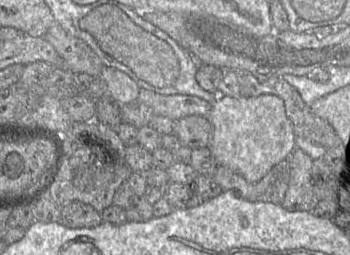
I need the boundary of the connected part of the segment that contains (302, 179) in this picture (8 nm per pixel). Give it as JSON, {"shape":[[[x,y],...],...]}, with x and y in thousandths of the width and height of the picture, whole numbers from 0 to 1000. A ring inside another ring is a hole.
{"shape":[[[843,580],[823,631],[829,643],[829,710],[803,804],[820,824],[891,831],[914,788],[894,729],[894,627],[860,584]]]}

